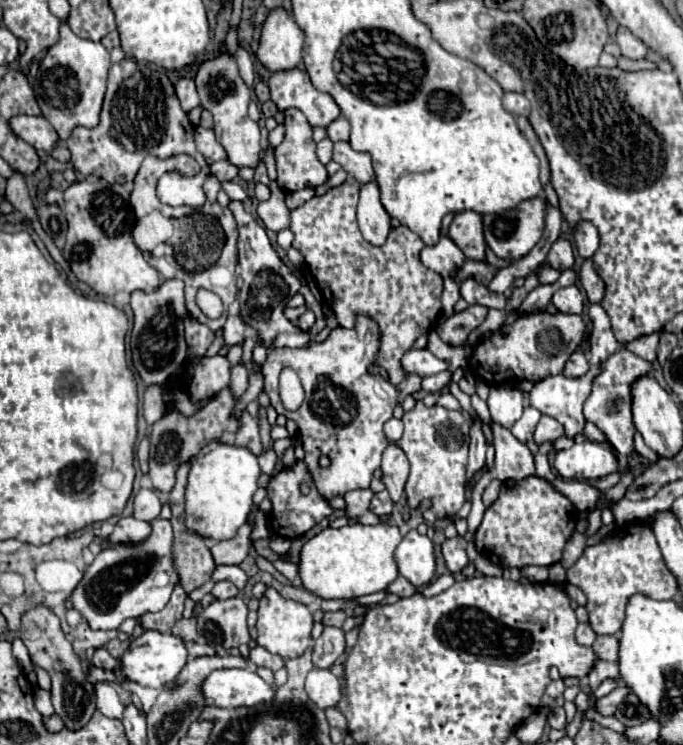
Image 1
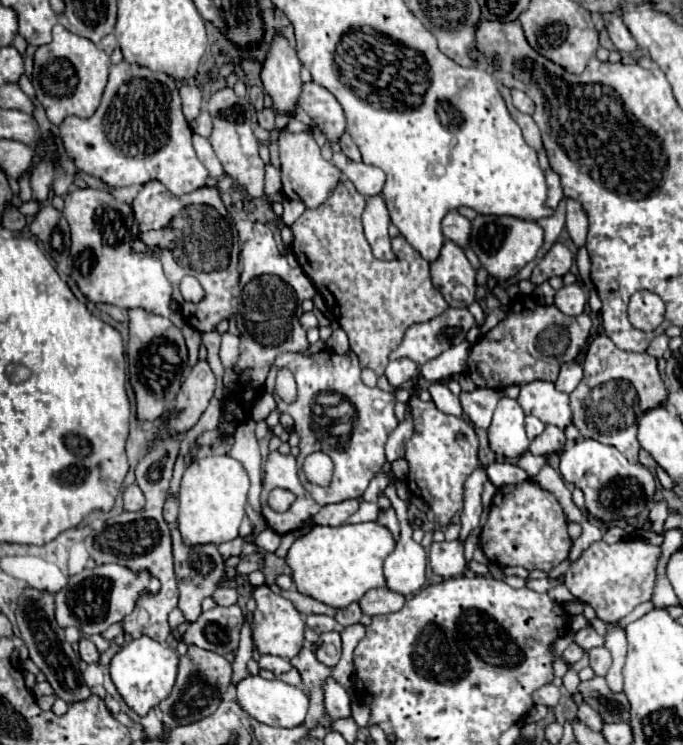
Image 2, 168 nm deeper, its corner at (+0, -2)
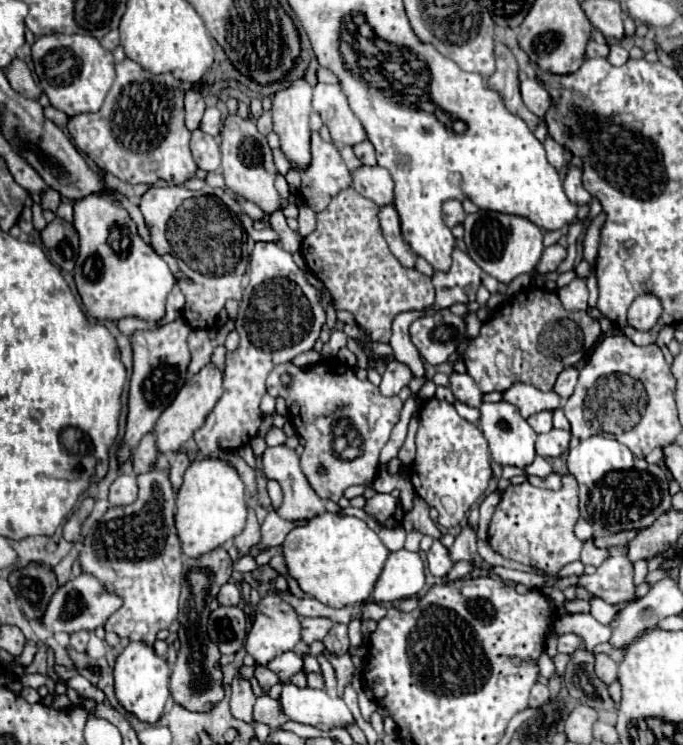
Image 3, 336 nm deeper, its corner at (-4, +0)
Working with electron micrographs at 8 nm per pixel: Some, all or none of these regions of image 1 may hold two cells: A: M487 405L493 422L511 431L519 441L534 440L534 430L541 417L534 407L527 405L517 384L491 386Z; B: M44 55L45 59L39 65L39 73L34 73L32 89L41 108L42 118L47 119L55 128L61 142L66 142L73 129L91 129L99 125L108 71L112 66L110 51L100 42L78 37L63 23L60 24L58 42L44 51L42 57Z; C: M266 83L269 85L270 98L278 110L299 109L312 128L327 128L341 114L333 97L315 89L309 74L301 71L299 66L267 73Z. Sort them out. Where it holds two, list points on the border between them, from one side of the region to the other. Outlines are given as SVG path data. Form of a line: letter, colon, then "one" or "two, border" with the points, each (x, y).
A: two, border (526, 405), (523, 407), (520, 417), (510, 427), (510, 430)
B: one
C: one

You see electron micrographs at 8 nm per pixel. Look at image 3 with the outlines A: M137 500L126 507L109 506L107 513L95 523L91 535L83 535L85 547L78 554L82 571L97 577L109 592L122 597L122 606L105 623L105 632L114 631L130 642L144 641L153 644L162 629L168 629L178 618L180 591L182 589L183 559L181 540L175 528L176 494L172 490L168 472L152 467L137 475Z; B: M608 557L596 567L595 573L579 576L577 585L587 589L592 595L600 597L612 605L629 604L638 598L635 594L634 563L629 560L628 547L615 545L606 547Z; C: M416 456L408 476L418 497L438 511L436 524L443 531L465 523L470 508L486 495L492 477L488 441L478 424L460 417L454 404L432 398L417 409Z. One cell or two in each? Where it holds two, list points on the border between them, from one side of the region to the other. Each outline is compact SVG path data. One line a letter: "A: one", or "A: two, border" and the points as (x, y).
A: one
B: one
C: one

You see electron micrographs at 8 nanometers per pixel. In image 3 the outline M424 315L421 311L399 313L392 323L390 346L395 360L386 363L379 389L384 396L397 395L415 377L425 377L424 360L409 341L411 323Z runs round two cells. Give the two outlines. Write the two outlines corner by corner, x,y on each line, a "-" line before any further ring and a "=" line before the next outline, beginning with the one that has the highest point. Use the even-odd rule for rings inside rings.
421,311
399,313
392,323
392,337
390,337
390,346
395,360
407,365
415,378
425,377
424,360
413,342
409,341
408,328
413,321
423,315
424,313
=
397,360
386,363
382,377
379,389
384,396
397,395
414,378
411,369

